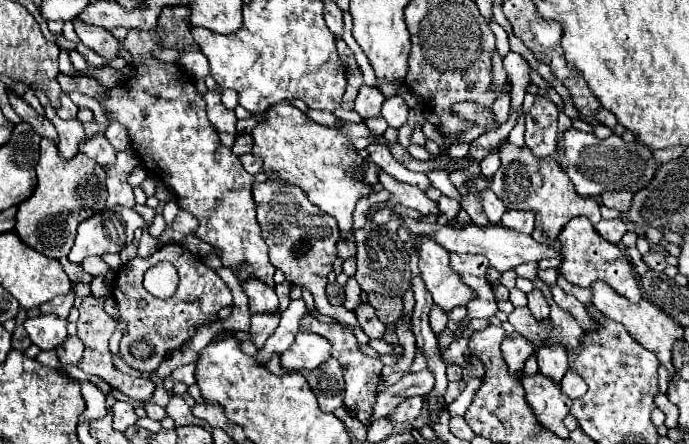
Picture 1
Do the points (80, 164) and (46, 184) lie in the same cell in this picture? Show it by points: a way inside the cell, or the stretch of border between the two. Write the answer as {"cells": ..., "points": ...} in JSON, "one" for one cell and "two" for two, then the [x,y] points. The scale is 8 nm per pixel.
{"cells":"one","points":[[63,174]]}

